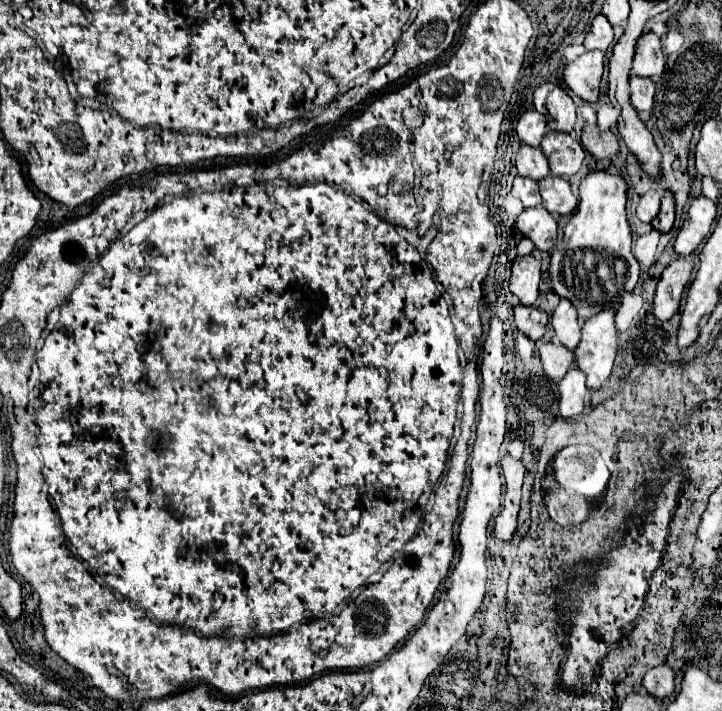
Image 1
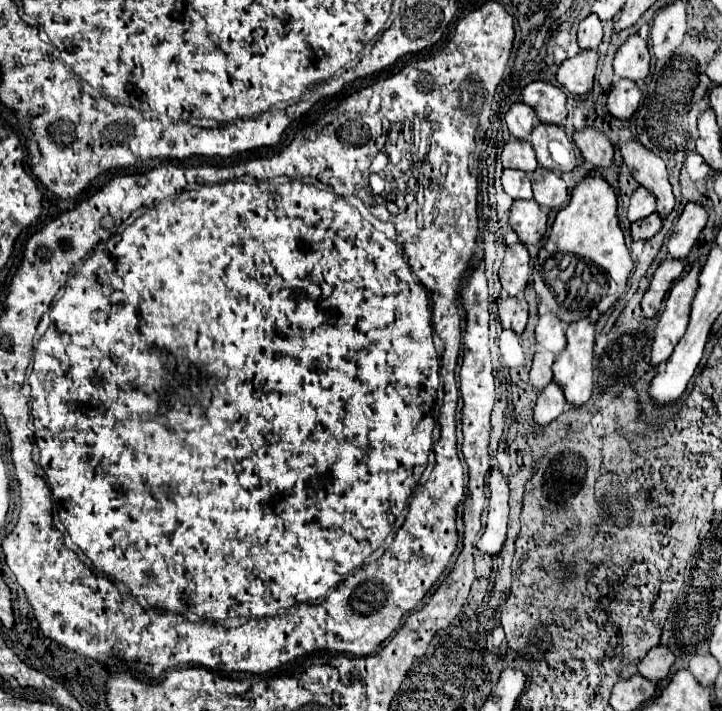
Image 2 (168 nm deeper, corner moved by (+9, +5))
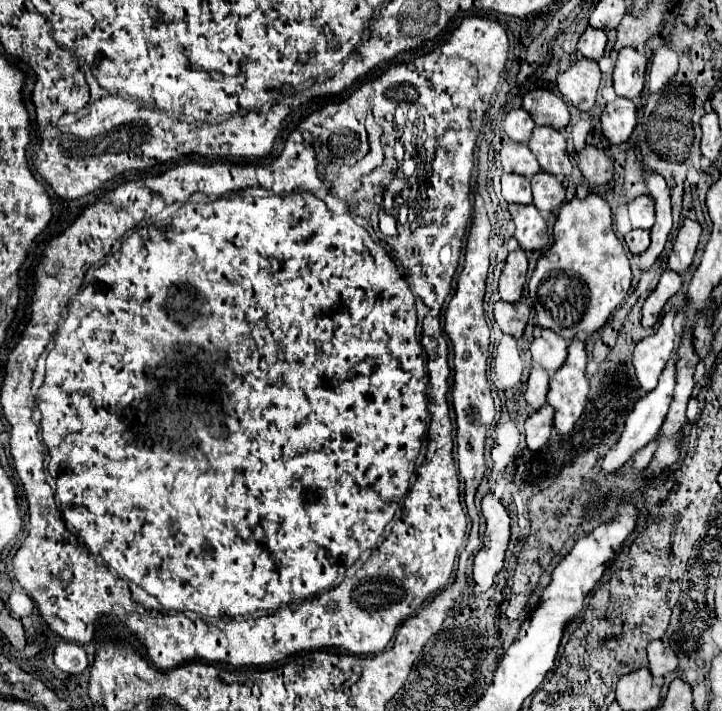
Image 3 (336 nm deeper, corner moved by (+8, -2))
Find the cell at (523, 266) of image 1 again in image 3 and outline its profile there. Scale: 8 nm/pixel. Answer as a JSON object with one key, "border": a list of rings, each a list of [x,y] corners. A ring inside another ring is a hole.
{"border":[[[516,249],[508,255],[502,275],[500,275],[500,297],[506,303],[516,303],[522,297],[522,289],[526,283],[526,269],[528,269],[528,259],[522,249]]]}

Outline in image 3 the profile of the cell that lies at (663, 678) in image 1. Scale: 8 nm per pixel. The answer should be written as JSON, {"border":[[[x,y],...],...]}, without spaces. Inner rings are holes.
{"border":[[[652,641],[648,645],[648,669],[652,671],[654,677],[664,677],[666,673],[676,671],[678,667],[678,657],[674,655],[672,649],[664,649],[662,641]]]}

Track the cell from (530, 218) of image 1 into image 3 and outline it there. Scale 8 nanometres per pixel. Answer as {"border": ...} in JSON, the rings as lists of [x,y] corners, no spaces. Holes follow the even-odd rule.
{"border":[[[510,205],[510,213],[516,223],[514,237],[524,251],[540,251],[548,245],[546,221],[534,205]]]}

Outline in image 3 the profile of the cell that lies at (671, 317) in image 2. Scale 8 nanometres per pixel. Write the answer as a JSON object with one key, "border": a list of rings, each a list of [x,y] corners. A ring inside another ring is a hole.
{"border":[[[670,309],[658,331],[650,337],[644,337],[636,349],[634,349],[634,367],[636,367],[636,381],[638,381],[638,389],[640,393],[652,391],[658,383],[658,375],[662,373],[666,361],[670,359],[672,351],[676,349],[676,333],[674,333],[674,317],[676,311]]]}

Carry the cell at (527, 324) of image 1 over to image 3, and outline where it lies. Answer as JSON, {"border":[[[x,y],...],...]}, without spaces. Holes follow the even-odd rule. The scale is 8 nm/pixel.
{"border":[[[498,301],[494,305],[494,319],[496,319],[498,327],[502,329],[502,333],[512,335],[514,339],[522,337],[524,327],[528,323],[528,317],[530,317],[530,309],[522,301],[518,301],[518,303]]]}

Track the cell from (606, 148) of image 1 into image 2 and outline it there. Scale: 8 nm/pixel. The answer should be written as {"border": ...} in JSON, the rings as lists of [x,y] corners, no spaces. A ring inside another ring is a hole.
{"border":[[[585,128],[583,132],[575,132],[575,146],[581,150],[581,156],[591,162],[595,168],[607,168],[613,162],[613,146],[607,136],[599,130]]]}

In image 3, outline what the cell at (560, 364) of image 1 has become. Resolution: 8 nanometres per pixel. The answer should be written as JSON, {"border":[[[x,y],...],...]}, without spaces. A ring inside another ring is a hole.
{"border":[[[534,367],[526,383],[526,393],[524,393],[528,405],[534,411],[538,411],[546,404],[546,393],[548,393],[548,373],[542,367]]]}

